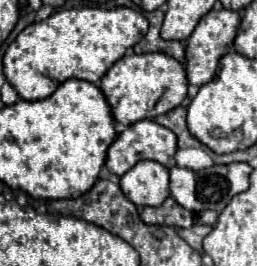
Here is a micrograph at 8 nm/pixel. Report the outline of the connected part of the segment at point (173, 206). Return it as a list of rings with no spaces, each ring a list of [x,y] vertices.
[[[167,197],[159,207],[143,207],[141,219],[147,225],[177,225],[177,227],[191,227],[195,217],[191,211],[183,209],[179,203],[175,203],[173,197]]]

